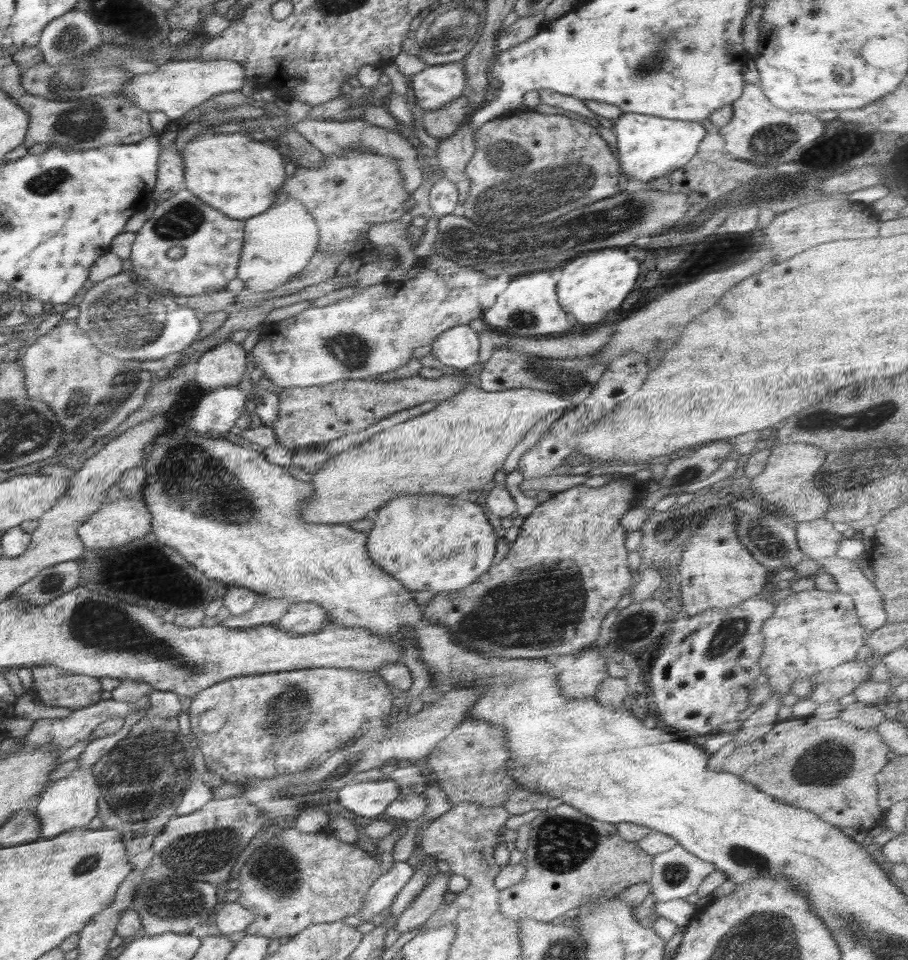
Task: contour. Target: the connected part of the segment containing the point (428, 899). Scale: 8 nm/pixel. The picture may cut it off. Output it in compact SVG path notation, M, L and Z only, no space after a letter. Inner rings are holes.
M437 871L431 875L429 882L424 885L424 889L418 893L413 904L404 910L393 927L394 930L400 932L400 936L419 928L430 914L434 914L436 908L444 902L444 895L449 892L448 880L450 880L450 876L448 872Z

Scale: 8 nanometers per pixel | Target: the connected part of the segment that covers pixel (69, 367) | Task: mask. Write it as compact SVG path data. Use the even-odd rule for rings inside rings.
M70 305L70 308L63 309L63 314L59 323L48 333L38 337L32 345L23 347L18 355L18 362L23 363L24 383L26 383L28 397L50 405L60 421L63 434L60 449L62 452L67 452L66 454L78 456L79 453L83 453L96 441L116 429L119 424L133 417L145 403L146 394L154 386L154 382L152 382L152 374L140 368L140 361L118 359L101 351L78 327L76 323L76 318L79 316L78 306ZM126 382L135 384L138 390L122 388L123 383L126 384Z

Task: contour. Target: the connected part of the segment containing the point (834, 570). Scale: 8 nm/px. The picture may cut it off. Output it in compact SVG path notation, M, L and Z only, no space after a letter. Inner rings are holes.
M835 556L815 563L830 575L836 575L834 581L840 586L840 592L853 599L859 624L867 633L866 637L887 624L880 594L873 582L861 573L857 560L843 561Z

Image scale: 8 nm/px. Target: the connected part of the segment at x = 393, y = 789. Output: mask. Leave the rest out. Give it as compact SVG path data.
M394 780L385 782L369 781L367 784L351 783L343 786L334 798L334 804L340 806L348 815L376 817L384 807L398 797L400 786Z

